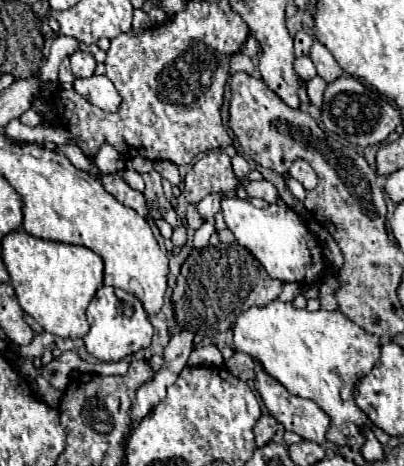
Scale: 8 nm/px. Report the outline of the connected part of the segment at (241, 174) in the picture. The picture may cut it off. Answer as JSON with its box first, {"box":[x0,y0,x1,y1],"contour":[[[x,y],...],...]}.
{"box":[231,154,253,186],"contour":[[[239,154],[231,158],[231,164],[233,164],[235,178],[239,180],[239,186],[245,186],[245,182],[247,182],[247,174],[249,174],[253,168],[251,168],[249,162],[247,162],[243,156],[239,156]]]}

